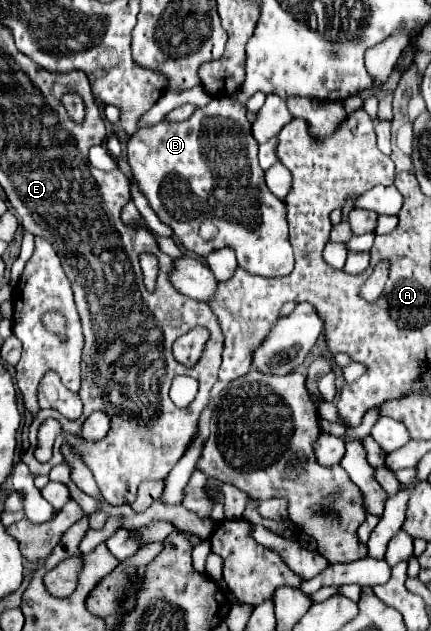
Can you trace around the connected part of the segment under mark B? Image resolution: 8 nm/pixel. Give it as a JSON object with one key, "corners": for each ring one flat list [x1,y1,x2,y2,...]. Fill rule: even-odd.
{"corners":[[214,97,206,107,198,107,194,115,182,123,160,121,154,127,138,129,128,141,128,165,148,205,188,251,206,257,222,247,232,247,238,265,262,277,282,277,294,269,286,207,264,183,264,171,258,165,258,143,250,133,246,109,230,101,230,97]]}

